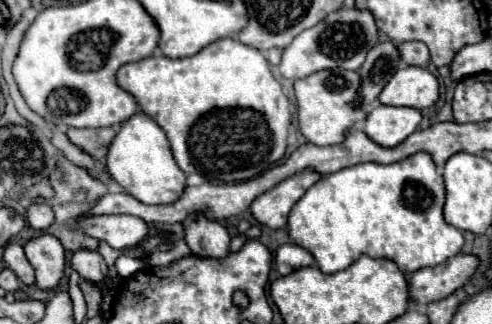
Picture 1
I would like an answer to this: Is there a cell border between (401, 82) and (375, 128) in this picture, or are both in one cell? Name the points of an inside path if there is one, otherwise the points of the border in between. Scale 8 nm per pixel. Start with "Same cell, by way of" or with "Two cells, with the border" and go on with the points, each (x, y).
Two cells, with the border (378, 104), (385, 104), (388, 106), (395, 107), (417, 108), (421, 111)

